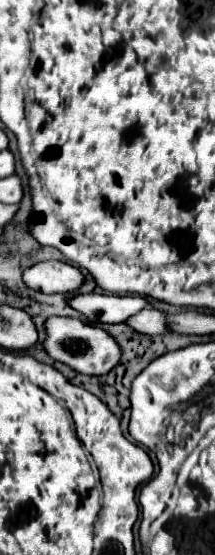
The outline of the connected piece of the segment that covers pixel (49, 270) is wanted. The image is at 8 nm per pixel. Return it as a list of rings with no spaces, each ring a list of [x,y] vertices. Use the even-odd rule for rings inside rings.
[[[49,260],[31,266],[25,272],[25,284],[45,294],[69,294],[85,284],[85,276],[71,264]]]

